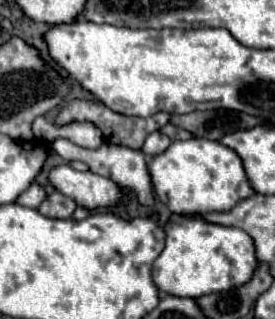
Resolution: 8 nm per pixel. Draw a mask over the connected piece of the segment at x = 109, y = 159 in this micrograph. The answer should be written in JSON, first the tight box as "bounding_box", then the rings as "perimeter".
{"bounding_box":[49,138,153,206],"perimeter":[[[55,138],[49,142],[49,148],[53,152],[57,152],[63,160],[71,162],[71,160],[81,160],[89,166],[91,172],[95,174],[101,174],[101,176],[107,176],[111,178],[113,182],[117,182],[121,188],[127,188],[127,190],[133,190],[139,198],[141,204],[149,206],[153,204],[153,194],[151,194],[151,176],[147,172],[147,162],[145,162],[145,156],[141,150],[131,150],[127,146],[115,146],[115,144],[103,144],[101,148],[97,150],[89,150],[89,148],[81,148],[77,144],[73,144],[71,140],[67,138]]]}

